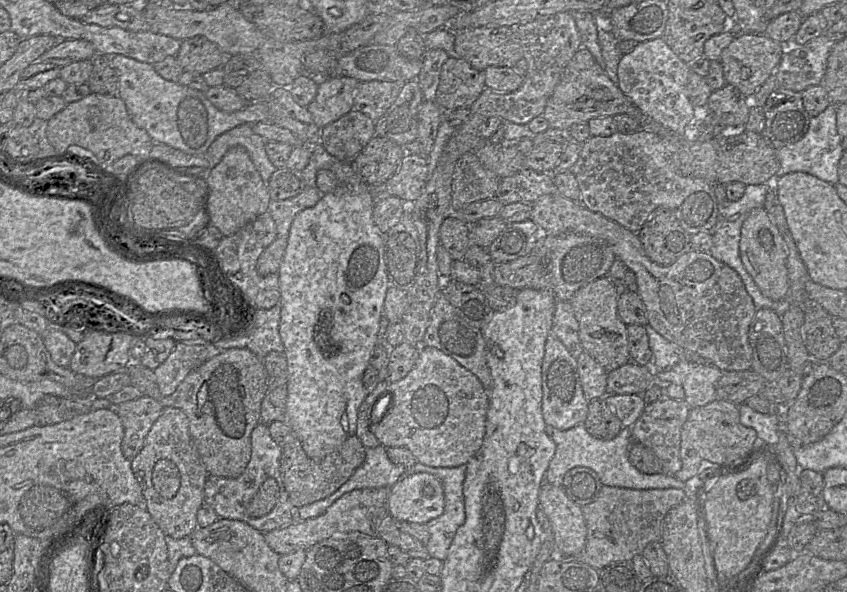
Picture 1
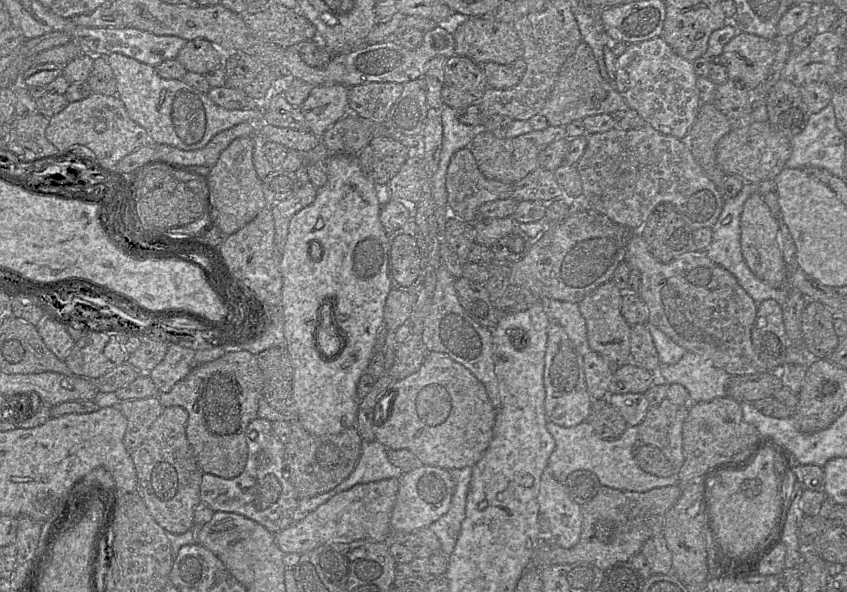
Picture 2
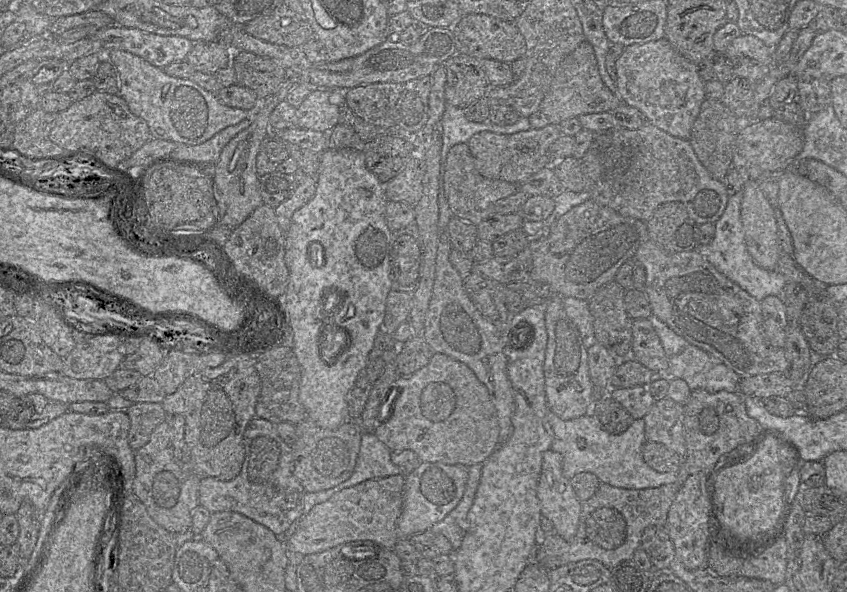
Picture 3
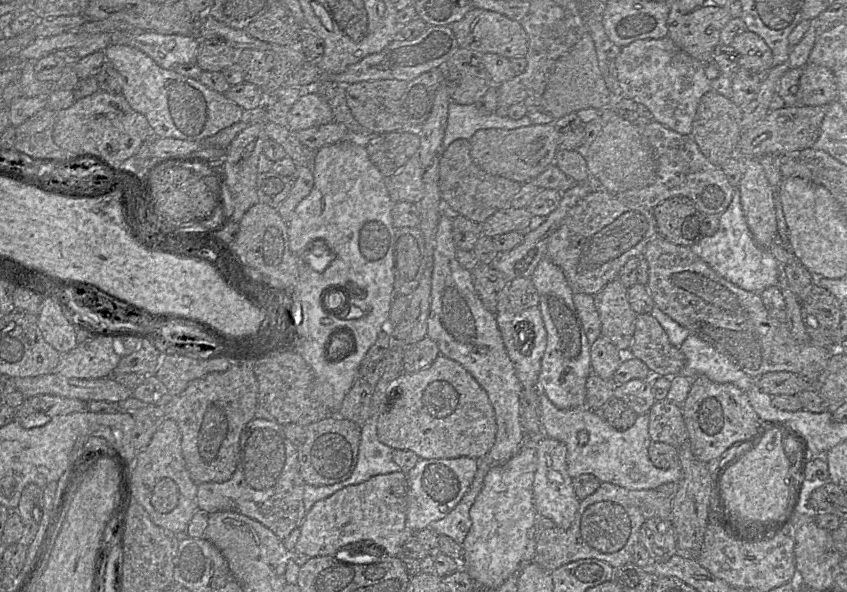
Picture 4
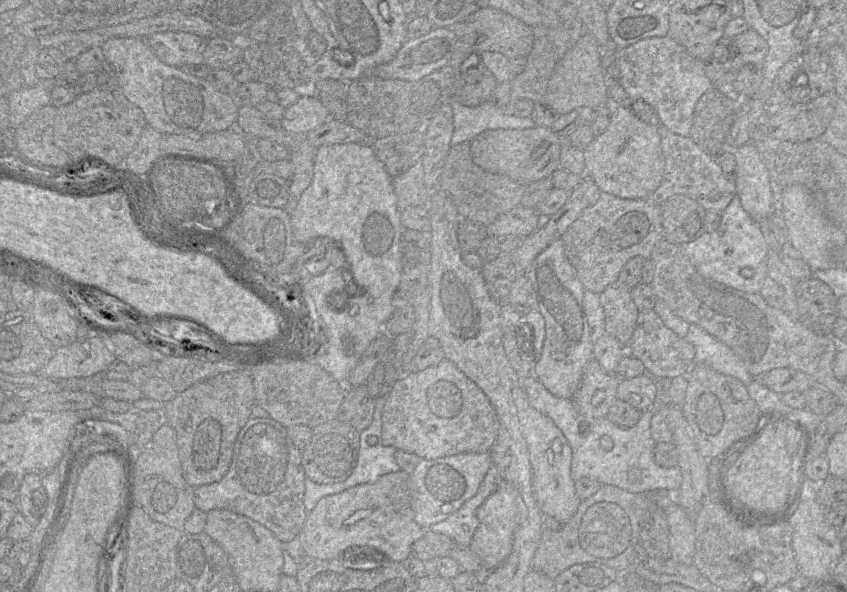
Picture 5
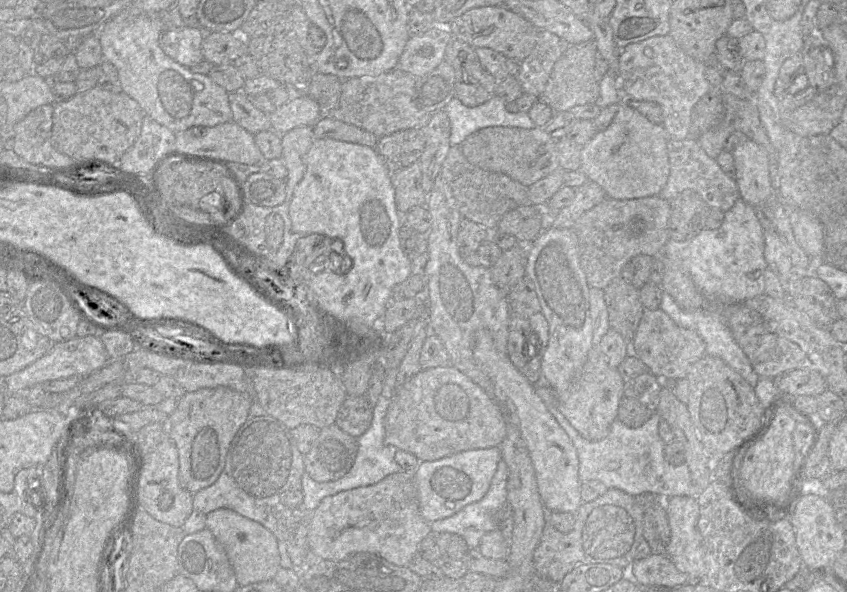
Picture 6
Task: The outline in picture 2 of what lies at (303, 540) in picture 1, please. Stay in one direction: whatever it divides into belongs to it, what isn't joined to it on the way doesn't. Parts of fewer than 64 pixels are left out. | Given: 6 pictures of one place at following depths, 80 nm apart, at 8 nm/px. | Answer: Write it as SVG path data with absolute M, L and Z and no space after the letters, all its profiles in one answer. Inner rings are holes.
M398 478L355 485L336 494L299 522L274 534L275 542L284 554L304 554L334 542L372 540L389 543L391 541L390 520L398 489Z

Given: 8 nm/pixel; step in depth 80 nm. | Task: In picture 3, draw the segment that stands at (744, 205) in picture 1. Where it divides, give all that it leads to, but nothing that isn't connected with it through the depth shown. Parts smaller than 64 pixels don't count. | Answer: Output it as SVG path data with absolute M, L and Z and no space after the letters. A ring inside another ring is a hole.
M743 189L737 191L728 199L727 207L720 219L715 223L715 235L712 241L706 245L697 247L697 251L709 261L720 273L738 284L757 300L765 297L778 296L787 283L786 278L779 271L769 271L758 266L749 254L745 243L745 232L741 219L741 204Z

